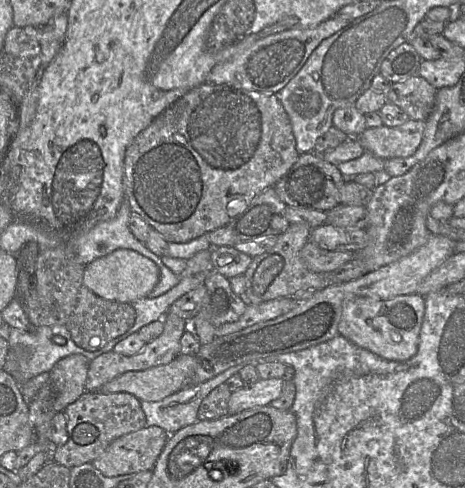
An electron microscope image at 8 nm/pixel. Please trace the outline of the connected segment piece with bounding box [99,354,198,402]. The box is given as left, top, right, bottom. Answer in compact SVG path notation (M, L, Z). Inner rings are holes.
M179 354L168 364L125 372L107 382L99 391L127 392L140 401L159 401L186 388L197 365L195 355Z

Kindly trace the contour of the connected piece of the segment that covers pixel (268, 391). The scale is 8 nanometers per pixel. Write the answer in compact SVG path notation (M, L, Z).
M284 378L259 379L253 385L244 385L233 392L228 401L229 414L237 414L254 407L270 405L284 387Z

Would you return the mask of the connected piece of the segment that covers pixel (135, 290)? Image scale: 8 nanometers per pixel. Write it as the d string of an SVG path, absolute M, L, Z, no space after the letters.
M117 249L89 263L85 267L83 282L101 298L131 304L135 300L147 298L159 279L160 270L152 260L130 249Z

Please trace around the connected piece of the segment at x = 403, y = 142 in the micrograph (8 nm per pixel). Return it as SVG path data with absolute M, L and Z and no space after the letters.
M409 119L406 123L396 127L388 127L383 124L380 127L366 128L357 138L365 151L387 160L414 154L422 141L424 129L425 121Z

